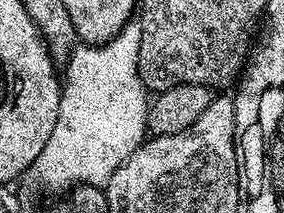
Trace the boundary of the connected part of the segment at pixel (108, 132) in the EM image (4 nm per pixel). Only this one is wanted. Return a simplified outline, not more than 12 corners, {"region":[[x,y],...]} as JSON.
{"region":[[141,24],[80,44],[26,191],[103,187],[145,141]]}

